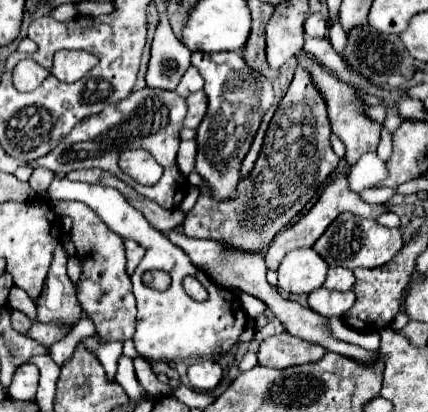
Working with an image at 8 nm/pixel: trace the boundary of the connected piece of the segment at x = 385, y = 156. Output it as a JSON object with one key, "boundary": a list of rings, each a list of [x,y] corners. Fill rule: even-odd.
{"boundary":[[[382,124],[381,138],[377,148],[377,154],[382,161],[387,162],[391,153],[392,153],[392,135]]]}

